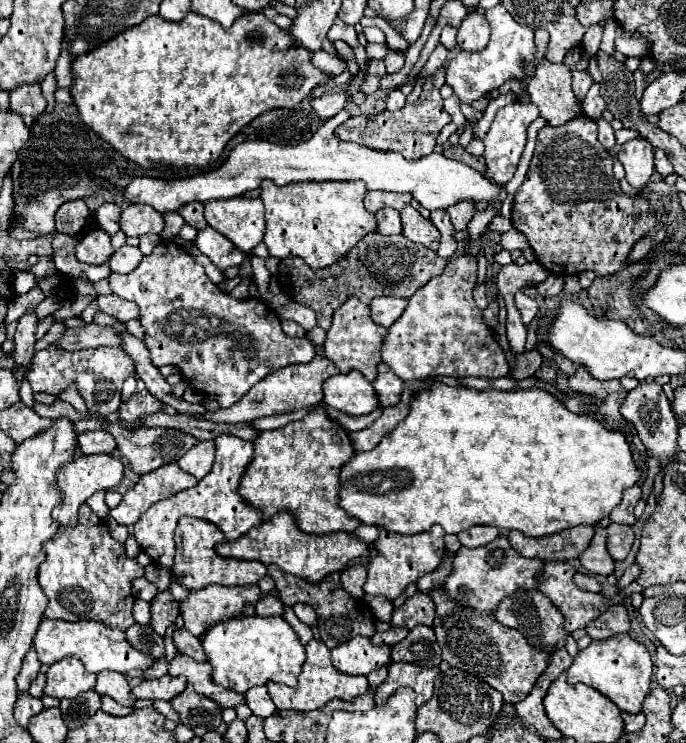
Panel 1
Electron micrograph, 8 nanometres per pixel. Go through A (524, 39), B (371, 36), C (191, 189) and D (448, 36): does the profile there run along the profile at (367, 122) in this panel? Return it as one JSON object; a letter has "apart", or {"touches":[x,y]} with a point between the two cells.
{"A":{"touches":[446,74]},"B":"apart","C":{"touches":[374,148]},"D":"apart"}

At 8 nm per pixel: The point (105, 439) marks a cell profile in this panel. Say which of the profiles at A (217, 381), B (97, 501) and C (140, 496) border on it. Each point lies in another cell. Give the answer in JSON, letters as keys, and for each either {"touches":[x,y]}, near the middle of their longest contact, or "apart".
{"A":"apart","B":"apart","C":"apart"}

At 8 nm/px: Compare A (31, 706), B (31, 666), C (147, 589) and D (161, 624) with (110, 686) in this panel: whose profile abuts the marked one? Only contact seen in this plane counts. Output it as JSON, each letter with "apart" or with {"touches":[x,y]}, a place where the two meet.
{"A":"apart","B":"apart","C":"apart","D":"apart"}

